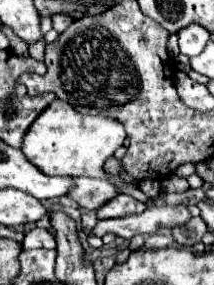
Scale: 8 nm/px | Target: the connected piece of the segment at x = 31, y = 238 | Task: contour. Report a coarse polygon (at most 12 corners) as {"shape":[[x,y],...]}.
{"shape":[[46,229],[26,233],[24,249],[56,249],[56,239]]}

